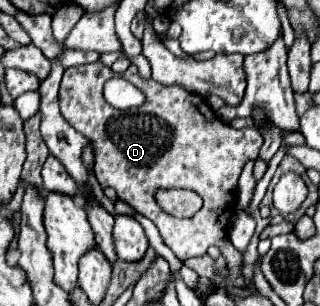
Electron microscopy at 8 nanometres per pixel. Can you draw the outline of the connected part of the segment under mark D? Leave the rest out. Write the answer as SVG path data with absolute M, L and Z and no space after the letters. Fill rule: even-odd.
M96 62L96 64L86 64L82 68L74 66L74 68L66 68L62 82L60 82L60 112L66 118L66 122L70 126L74 126L80 134L84 134L86 138L90 138L90 142L94 144L94 156L96 156L96 178L100 182L102 188L112 186L116 190L116 194L128 202L136 212L144 214L146 218L150 218L156 228L160 230L160 236L164 238L164 242L172 248L172 252L180 258L180 260L188 260L194 256L204 256L206 250L210 246L218 246L220 252L224 254L226 260L226 284L244 286L244 278L242 278L242 254L232 246L230 238L228 238L228 226L232 220L232 214L236 210L236 186L238 186L238 178L242 172L242 166L246 164L246 160L258 158L260 148L263 144L262 135L255 128L245 128L236 130L224 122L220 122L220 118L216 118L214 110L208 106L206 110L206 100L184 90L182 86L160 86L154 80L144 80L140 78L138 70L134 64L128 66L126 72L122 72L120 76L126 78L128 82L136 84L136 88L140 88L146 94L146 104L140 108L130 108L130 110L118 110L112 108L102 94L104 82L114 78L116 74ZM158 188L188 188L194 190L202 200L204 206L196 212L196 216L192 218L174 218L170 214L166 214L154 200L154 192Z

